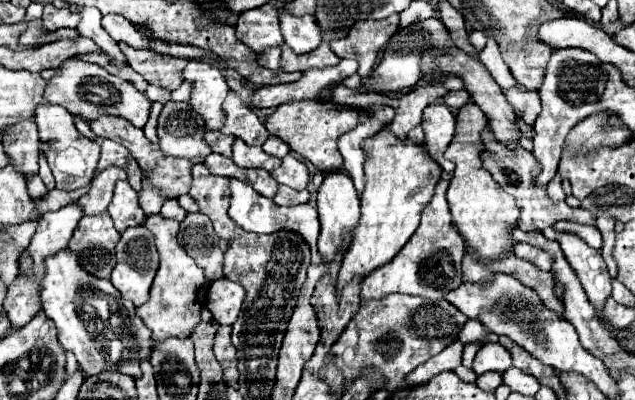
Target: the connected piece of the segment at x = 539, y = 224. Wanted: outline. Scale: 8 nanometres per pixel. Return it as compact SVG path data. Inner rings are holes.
M486 127L482 131L482 143L484 143L484 151L480 157L482 157L484 169L494 177L494 181L500 183L500 187L512 187L512 191L508 191L508 193L512 197L516 197L516 205L522 211L520 219L518 219L518 227L522 227L522 231L540 231L542 233L546 227L552 227L560 219L582 225L596 225L596 217L590 211L581 207L568 207L566 203L552 203L548 199L546 191L542 191L534 185L534 181L540 173L540 167L530 151L522 149L520 145L518 145L518 151L510 151L510 147L502 147L502 143L498 143L494 139L494 133L490 131L490 127Z

